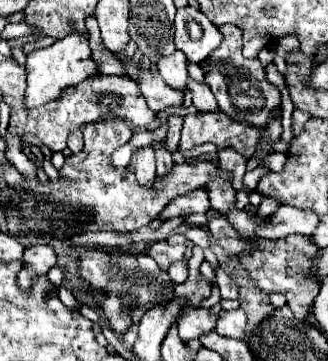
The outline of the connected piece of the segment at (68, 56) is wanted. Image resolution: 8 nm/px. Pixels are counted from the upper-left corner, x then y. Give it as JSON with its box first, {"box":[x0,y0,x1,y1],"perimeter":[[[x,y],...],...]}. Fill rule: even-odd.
{"box":[24,33,98,109],"perimeter":[[[70,33],[62,41],[56,41],[54,45],[46,49],[36,49],[28,55],[26,61],[26,95],[24,95],[24,107],[34,109],[48,101],[54,101],[62,95],[64,89],[78,85],[86,77],[94,75],[98,71],[96,63],[92,61],[92,53],[88,47],[88,41],[80,33]]]}

